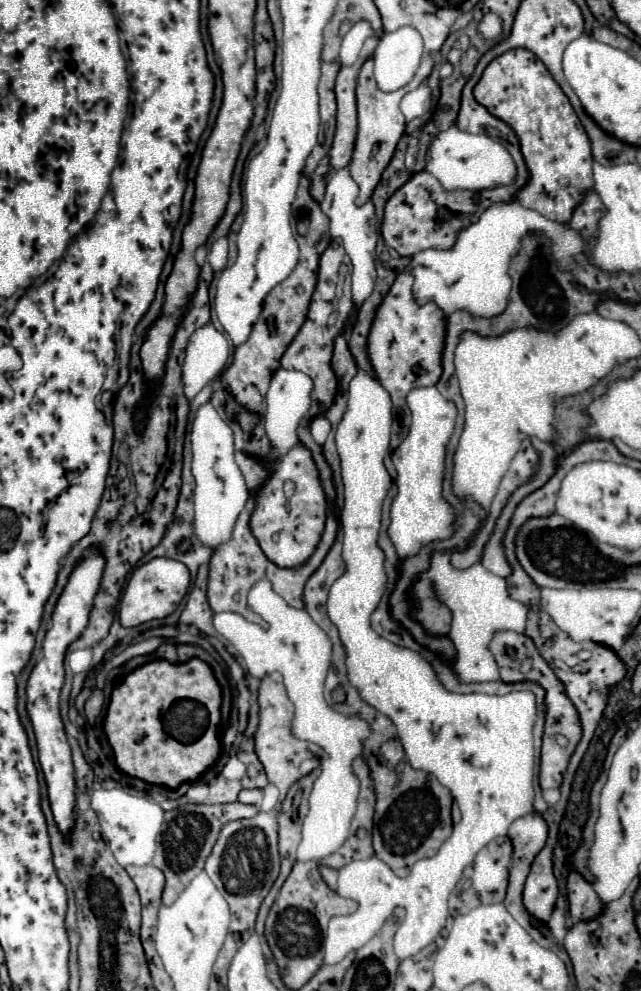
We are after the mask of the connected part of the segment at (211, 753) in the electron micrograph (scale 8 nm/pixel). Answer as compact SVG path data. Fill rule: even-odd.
M192 658L188 662L178 664L172 664L168 660L154 660L136 668L132 674L124 678L124 682L118 688L114 688L104 720L104 732L114 750L116 766L128 776L158 786L178 788L184 782L194 782L220 756L220 704L222 690L210 666L200 658Z

